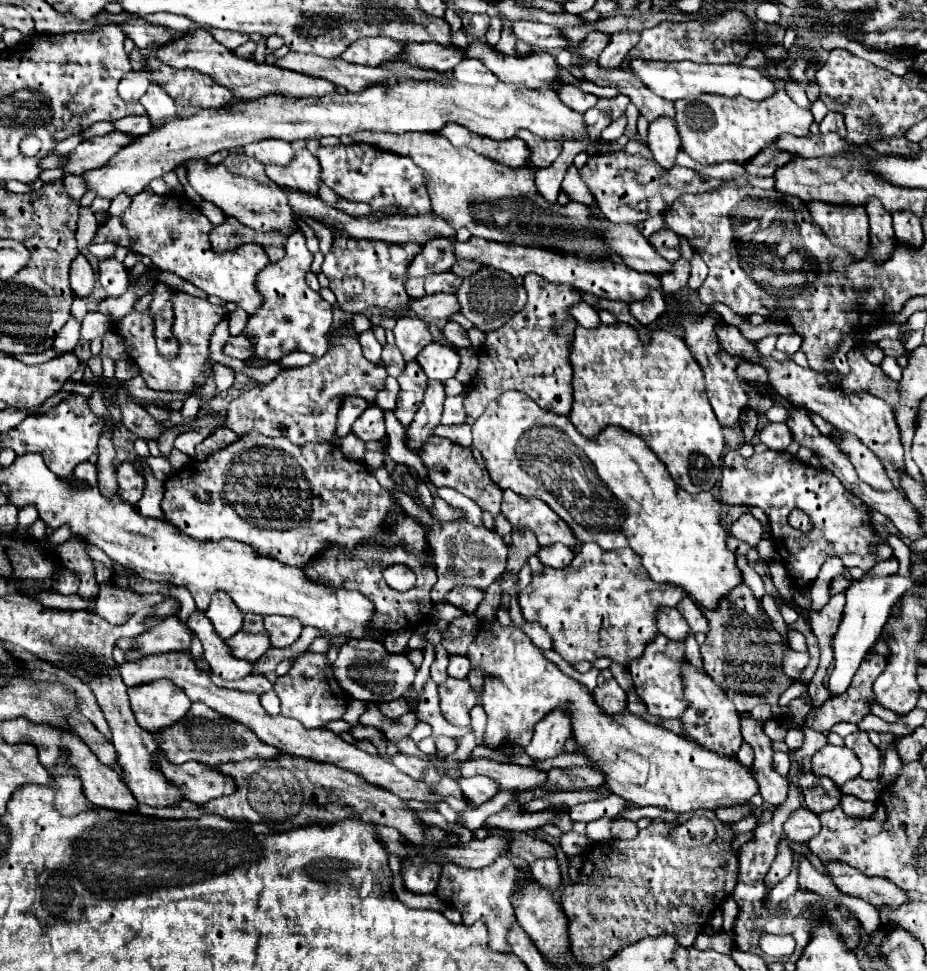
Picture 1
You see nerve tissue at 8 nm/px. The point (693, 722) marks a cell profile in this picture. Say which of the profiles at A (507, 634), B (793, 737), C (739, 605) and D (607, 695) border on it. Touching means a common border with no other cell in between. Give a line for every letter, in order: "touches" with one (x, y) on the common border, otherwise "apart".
A: touches (709, 749)
B: apart
C: touches (723, 690)
D: apart

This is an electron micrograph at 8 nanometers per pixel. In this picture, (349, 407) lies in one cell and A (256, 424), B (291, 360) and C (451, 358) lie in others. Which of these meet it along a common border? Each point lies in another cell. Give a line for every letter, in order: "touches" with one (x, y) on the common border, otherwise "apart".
A: touches (339, 408)
B: apart
C: apart

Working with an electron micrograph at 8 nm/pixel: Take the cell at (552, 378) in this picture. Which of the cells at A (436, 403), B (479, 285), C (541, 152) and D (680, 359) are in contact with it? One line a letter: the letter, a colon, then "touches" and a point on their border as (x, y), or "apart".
A: apart
B: touches (515, 313)
C: apart
D: touches (572, 370)

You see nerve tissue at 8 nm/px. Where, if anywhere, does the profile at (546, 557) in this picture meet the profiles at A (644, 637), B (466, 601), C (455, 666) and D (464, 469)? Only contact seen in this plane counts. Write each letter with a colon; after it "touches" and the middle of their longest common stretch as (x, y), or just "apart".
A: touches (565, 565)
B: apart
C: apart
D: apart

